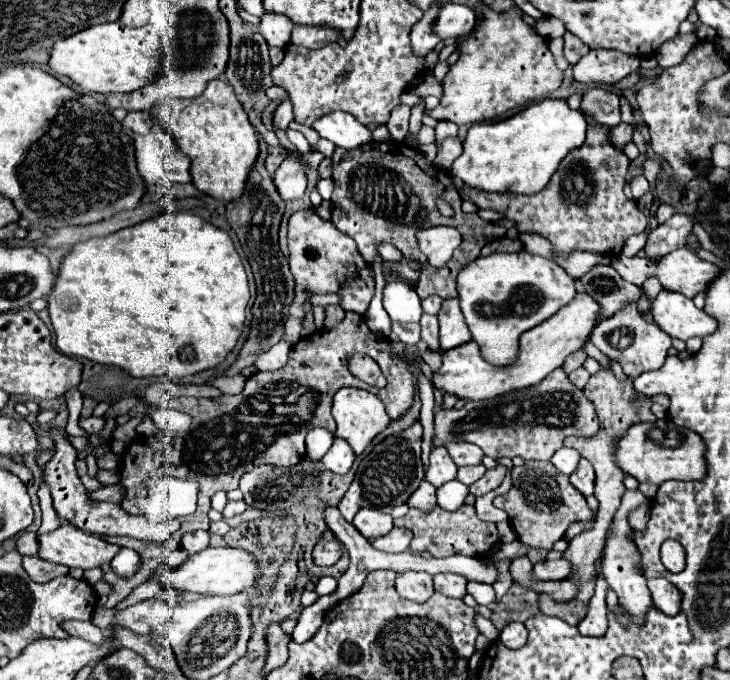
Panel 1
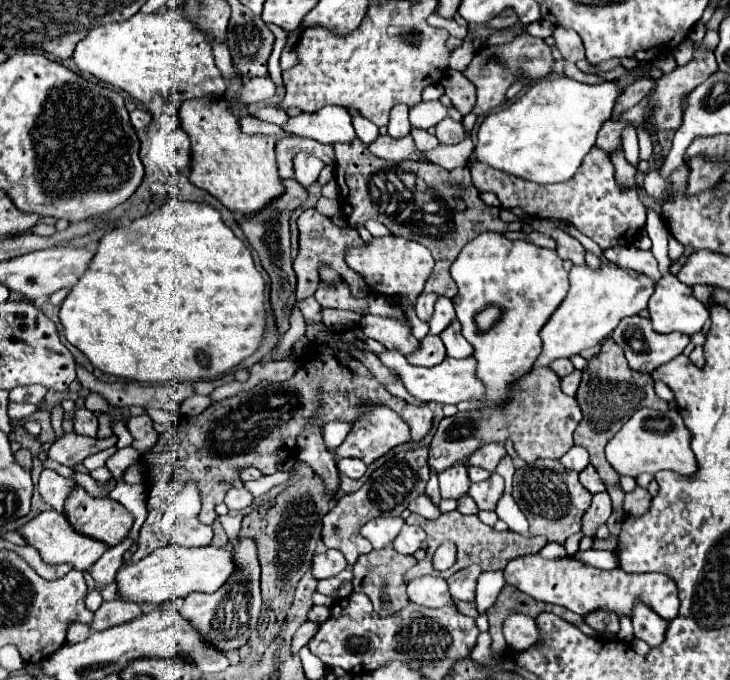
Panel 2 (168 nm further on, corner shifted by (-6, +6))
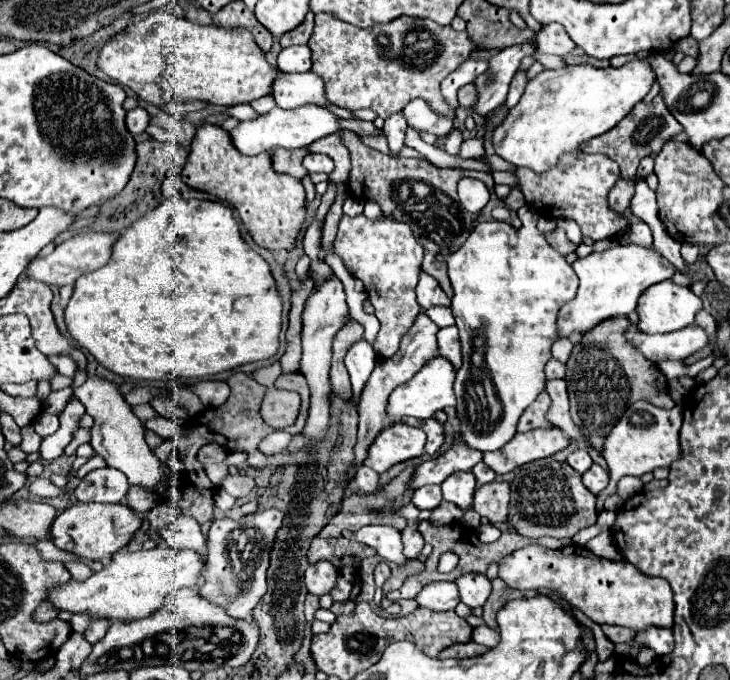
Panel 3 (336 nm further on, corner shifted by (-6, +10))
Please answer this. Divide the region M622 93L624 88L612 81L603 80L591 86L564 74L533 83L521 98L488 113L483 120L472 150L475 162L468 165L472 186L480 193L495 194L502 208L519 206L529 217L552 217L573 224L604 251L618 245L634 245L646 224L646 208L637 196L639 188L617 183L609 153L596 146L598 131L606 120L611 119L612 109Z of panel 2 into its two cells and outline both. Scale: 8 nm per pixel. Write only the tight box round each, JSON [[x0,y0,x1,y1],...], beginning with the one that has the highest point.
[[472,74,624,185],[468,145,646,251]]

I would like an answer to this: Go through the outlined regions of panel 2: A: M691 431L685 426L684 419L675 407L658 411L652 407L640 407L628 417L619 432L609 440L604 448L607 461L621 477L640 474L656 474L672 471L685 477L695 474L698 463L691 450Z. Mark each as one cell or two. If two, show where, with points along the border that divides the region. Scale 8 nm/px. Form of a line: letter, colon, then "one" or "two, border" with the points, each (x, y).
A: one

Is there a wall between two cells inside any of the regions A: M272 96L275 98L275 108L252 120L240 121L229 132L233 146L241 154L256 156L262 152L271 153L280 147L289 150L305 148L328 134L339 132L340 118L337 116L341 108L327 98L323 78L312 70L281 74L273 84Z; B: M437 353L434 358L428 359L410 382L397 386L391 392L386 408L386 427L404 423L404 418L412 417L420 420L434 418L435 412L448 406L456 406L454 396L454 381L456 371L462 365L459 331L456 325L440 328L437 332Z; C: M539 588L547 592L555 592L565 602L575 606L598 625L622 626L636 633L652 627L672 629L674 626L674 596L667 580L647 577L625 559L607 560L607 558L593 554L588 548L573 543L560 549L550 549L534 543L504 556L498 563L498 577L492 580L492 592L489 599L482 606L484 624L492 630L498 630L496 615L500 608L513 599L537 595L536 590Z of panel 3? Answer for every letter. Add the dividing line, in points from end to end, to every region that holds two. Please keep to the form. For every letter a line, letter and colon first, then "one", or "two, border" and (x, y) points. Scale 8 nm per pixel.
A: two, border (276, 107), (290, 109), (300, 105), (314, 104), (328, 108), (336, 116)
B: two, border (437, 355), (444, 357), (456, 370)
C: two, border (498, 577), (511, 588), (535, 591)

